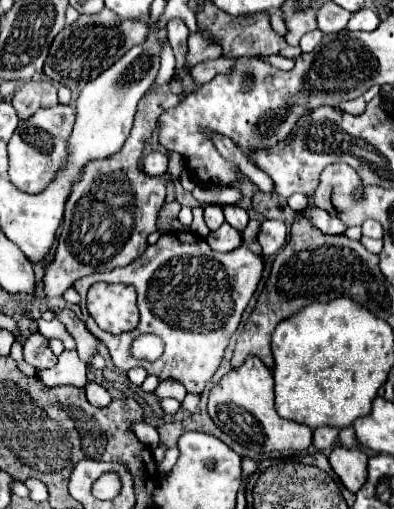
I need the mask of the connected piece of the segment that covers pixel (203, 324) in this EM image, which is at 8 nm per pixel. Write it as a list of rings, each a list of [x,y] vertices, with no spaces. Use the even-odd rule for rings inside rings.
[[[183,230],[181,234],[177,232],[161,236],[155,244],[147,246],[147,250],[137,260],[123,268],[115,268],[105,274],[83,276],[79,282],[73,284],[73,288],[83,298],[81,310],[87,330],[107,346],[117,370],[143,366],[147,374],[153,374],[159,380],[179,380],[187,388],[187,394],[201,394],[205,384],[221,364],[229,338],[235,334],[241,314],[257,290],[261,272],[263,258],[259,254],[253,254],[249,248],[239,246],[237,250],[227,254],[215,252],[203,238],[197,238],[191,232]],[[95,282],[131,284],[137,290],[141,320],[135,330],[125,332],[125,336],[115,336],[103,332],[93,322],[87,310],[86,296]],[[141,332],[153,332],[165,340],[165,352],[155,364],[135,360],[129,354],[131,340]]]

